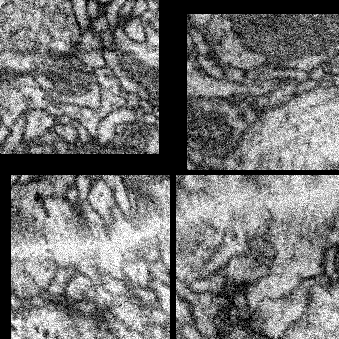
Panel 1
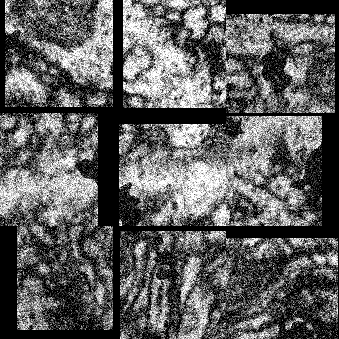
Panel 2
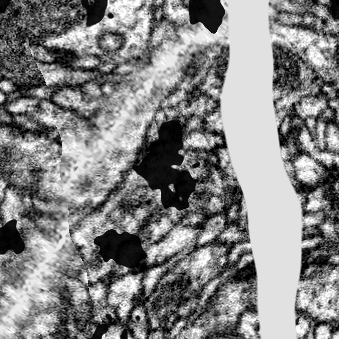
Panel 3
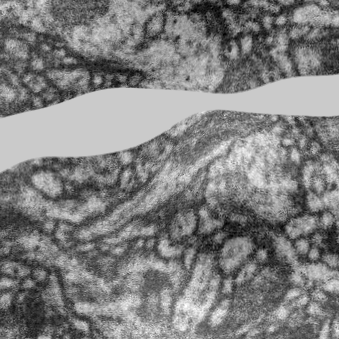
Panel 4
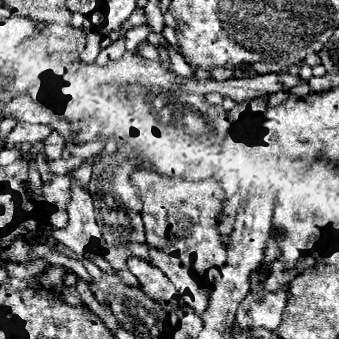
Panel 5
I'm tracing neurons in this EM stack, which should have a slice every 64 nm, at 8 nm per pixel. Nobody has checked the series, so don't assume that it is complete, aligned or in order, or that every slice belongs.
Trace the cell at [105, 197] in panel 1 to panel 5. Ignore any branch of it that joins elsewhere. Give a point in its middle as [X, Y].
[56, 190]

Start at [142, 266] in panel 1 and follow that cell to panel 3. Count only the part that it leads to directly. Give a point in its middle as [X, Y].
[218, 224]

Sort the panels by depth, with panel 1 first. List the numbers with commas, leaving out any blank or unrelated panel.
1, 5, 3, 2, 4

